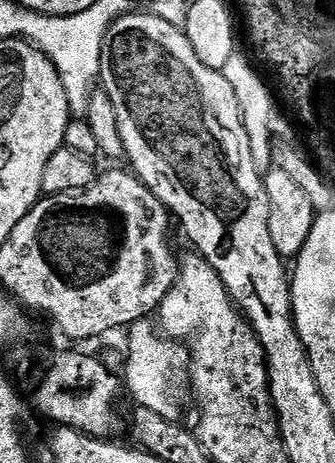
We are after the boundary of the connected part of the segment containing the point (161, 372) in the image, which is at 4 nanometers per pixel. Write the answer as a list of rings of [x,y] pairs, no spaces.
[[[140,321],[132,323],[130,327],[126,328],[125,335],[128,335],[128,339],[127,347],[125,346],[125,372],[127,371],[125,391],[126,394],[128,391],[136,399],[134,402],[138,406],[153,409],[153,413],[161,413],[161,417],[166,419],[178,420],[180,418],[179,406],[182,405],[183,399],[185,403],[189,395],[189,355],[178,342],[164,337],[154,326],[151,328],[149,324],[150,322]]]

